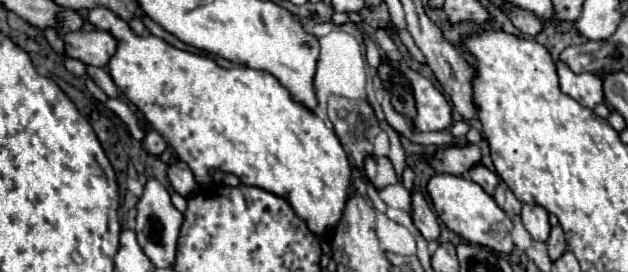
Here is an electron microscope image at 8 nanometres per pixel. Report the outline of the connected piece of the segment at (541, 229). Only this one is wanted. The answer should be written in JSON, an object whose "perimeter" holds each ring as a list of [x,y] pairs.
{"perimeter":[[[523,205],[521,221],[535,241],[547,241],[551,233],[549,213],[539,205]]]}

